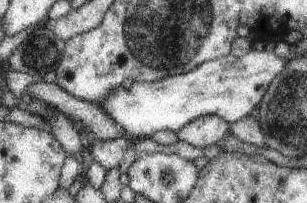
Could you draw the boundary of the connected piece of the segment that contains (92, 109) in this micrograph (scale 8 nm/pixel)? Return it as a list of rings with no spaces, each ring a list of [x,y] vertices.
[[[39,81],[26,86],[23,90],[33,99],[42,100],[65,116],[79,121],[83,129],[93,135],[95,140],[115,140],[124,135],[113,121],[94,102],[80,100],[61,88],[55,81]]]

